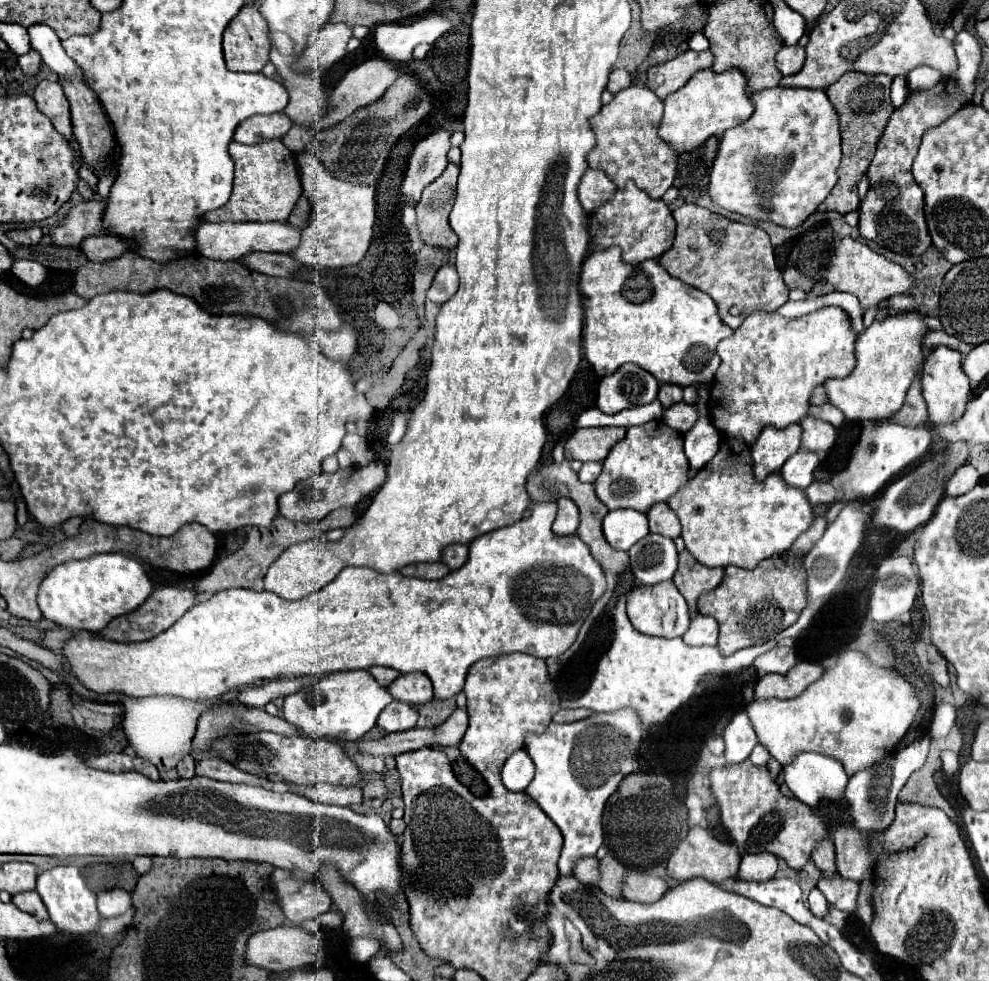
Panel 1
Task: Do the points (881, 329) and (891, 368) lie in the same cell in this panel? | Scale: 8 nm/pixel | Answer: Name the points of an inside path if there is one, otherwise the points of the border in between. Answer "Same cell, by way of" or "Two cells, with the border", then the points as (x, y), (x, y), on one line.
Same cell, by way of (885, 349)

